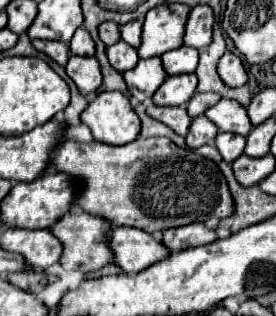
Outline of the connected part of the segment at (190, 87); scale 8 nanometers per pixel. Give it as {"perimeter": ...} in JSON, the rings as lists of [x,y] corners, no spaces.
{"perimeter":[[[196,74],[170,76],[168,82],[164,82],[160,90],[156,90],[152,100],[158,106],[180,106],[192,98],[192,94],[196,92],[196,86],[198,86]]]}

